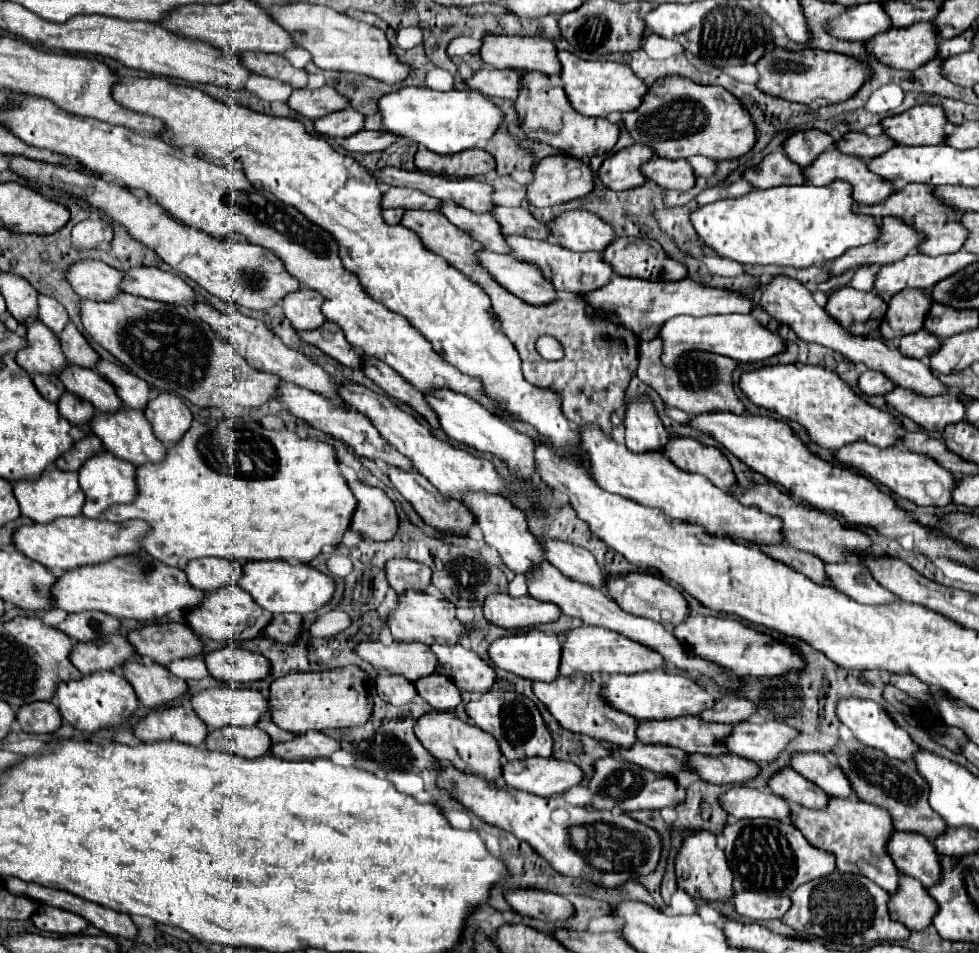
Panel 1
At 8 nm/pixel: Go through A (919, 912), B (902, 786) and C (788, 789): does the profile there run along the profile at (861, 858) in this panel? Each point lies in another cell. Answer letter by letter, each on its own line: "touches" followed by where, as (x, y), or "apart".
A: touches (898, 886)
B: touches (879, 806)
C: touches (812, 808)

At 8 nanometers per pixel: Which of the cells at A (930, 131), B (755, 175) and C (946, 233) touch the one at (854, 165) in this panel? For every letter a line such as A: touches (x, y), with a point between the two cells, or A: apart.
A: apart
B: touches (802, 175)
C: touches (878, 202)

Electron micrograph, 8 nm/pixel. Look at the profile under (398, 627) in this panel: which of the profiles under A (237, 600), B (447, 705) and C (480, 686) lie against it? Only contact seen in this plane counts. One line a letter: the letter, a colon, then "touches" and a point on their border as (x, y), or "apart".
A: apart
B: apart
C: touches (444, 644)

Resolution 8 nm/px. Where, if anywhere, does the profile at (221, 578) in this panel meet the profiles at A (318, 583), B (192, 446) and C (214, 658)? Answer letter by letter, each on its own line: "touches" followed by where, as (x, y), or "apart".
A: touches (240, 574)
B: touches (203, 557)
C: apart

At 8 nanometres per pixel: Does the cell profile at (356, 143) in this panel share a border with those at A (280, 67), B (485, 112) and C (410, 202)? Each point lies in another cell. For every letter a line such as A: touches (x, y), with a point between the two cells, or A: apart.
A: apart
B: touches (388, 132)
C: apart

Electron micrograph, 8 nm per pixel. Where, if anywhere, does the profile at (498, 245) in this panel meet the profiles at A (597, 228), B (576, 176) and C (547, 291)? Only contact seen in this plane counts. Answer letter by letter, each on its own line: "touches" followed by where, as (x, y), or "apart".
A: apart
B: apart
C: touches (495, 252)

